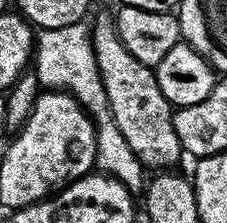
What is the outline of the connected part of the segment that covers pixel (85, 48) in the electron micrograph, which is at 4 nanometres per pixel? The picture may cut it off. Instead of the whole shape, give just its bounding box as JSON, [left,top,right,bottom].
[33,20,145,190]

